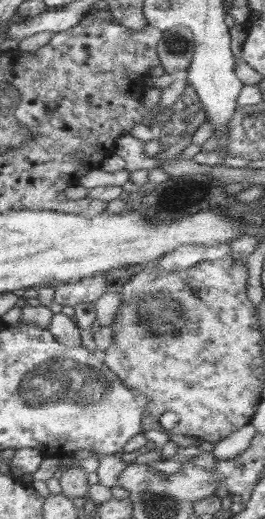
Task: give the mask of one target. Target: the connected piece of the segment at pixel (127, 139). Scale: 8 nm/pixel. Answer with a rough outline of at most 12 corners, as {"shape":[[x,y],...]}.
{"shape":[[129,133],[116,137],[124,170],[160,166],[160,156],[146,157],[144,141]]}

